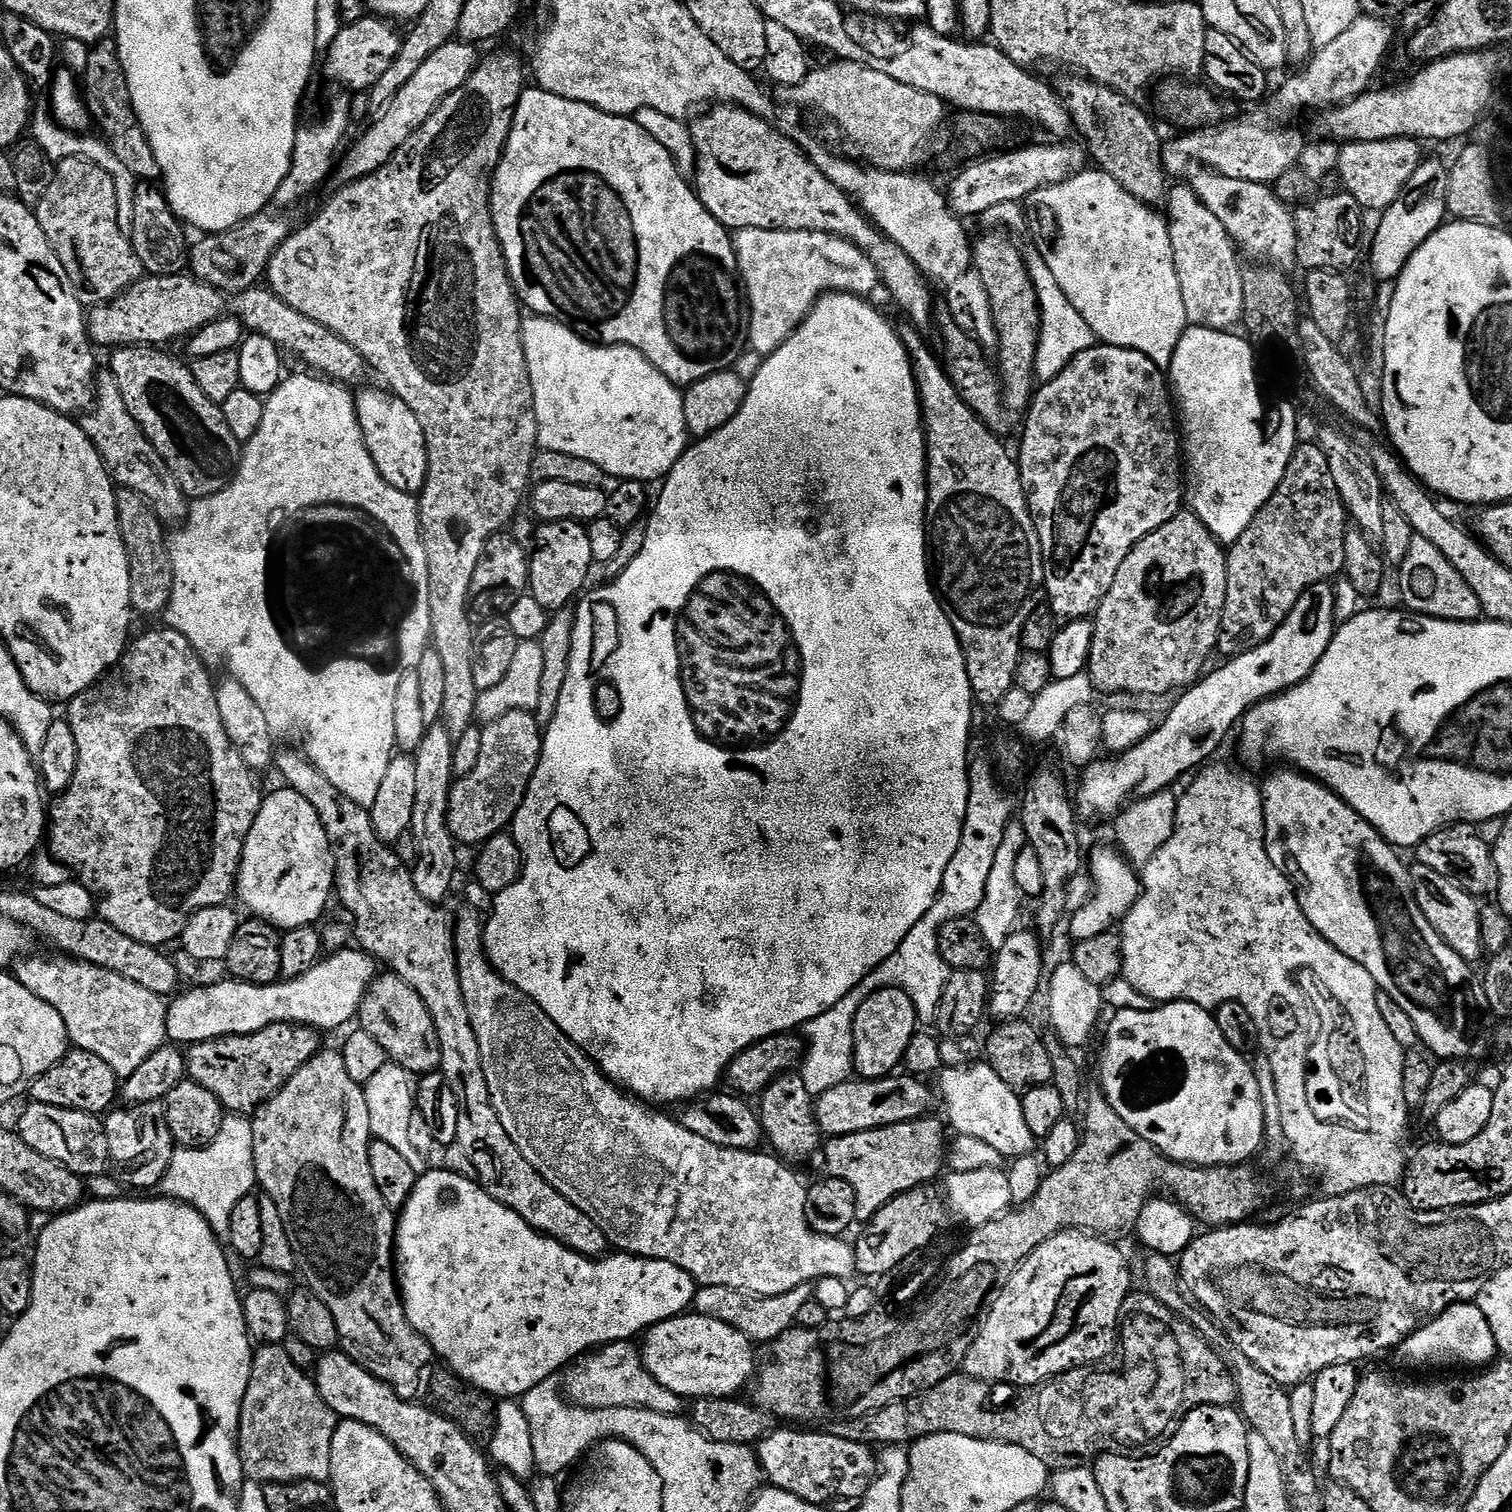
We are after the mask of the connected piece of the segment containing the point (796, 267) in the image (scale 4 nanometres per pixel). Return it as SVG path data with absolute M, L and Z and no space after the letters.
M737 228L732 245L738 258L738 276L746 293L748 343L760 358L782 347L822 296L847 294L868 298L880 284L880 276L870 258L840 236L798 230Z

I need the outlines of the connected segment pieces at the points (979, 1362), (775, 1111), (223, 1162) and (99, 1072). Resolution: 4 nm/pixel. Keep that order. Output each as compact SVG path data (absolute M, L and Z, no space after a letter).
M1083 1230L1059 1232L1054 1238L1042 1242L1038 1250L1026 1257L1004 1289L995 1293L979 1325L976 1340L964 1359L963 1375L993 1385L1016 1384L1017 1389L1022 1389L1031 1384L1043 1384L1072 1368L1099 1365L1108 1355L1109 1359L1118 1344L1120 1311L1132 1288L1128 1264L1116 1246Z
M799 1074L779 1076L758 1097L758 1115L763 1135L767 1143L772 1143L771 1151L779 1154L785 1161L804 1160L812 1151L822 1144L822 1133L816 1124L816 1106L810 1090L806 1090L806 1082L802 1082Z
M244 1114L225 1115L218 1138L205 1148L177 1147L164 1177L160 1179L158 1192L169 1200L181 1200L197 1208L210 1222L216 1235L227 1237L230 1230L230 1214L242 1198L257 1187L254 1162L254 1130L252 1121Z
M69 1050L57 1064L46 1070L46 1074L33 1082L30 1096L38 1104L103 1117L117 1103L115 1100L118 1100L118 1078L114 1070L110 1070L110 1066L106 1066L106 1062L98 1058L98 1054Z

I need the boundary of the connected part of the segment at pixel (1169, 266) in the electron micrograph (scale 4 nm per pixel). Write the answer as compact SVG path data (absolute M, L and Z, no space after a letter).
M1085 170L1066 182L1038 190L1028 197L1026 208L1029 225L1036 226L1039 220L1052 219L1056 237L1043 249L1044 261L1050 266L1050 274L1054 274L1054 282L1062 286L1062 294L1066 294L1070 306L1082 314L1097 341L1138 350L1159 368L1171 369L1174 350L1189 322L1186 305L1182 303L1182 286L1178 286L1178 270L1174 270L1174 250L1170 246L1167 219L1122 190L1110 174L1099 170Z

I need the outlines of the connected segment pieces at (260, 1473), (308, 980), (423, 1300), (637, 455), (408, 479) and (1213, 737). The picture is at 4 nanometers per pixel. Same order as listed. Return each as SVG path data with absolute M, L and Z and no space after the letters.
M261 1345L253 1353L250 1386L243 1399L237 1436L243 1472L247 1479L263 1484L300 1480L325 1483L332 1475L333 1434L340 1420L317 1390L315 1379L309 1373L307 1375L285 1350L283 1345Z
M348 946L333 951L309 972L293 980L281 979L275 984L242 984L224 978L221 984L196 988L185 996L177 995L168 1005L168 1040L176 1046L191 1046L223 1036L254 1034L271 1024L309 1024L317 1030L325 1030L340 1028L351 1020L353 1023L368 987L378 975L377 961L367 952L353 948Z
M428 1172L425 1176L423 1173L416 1181L411 1197L399 1213L394 1248L398 1253L398 1283L406 1318L414 1326L416 1333L428 1341L433 1353L439 1359L441 1356L444 1359L441 1361L447 1367L478 1390L488 1393L493 1398L522 1398L531 1388L544 1380L553 1379L557 1375L556 1371L559 1373L565 1365L585 1355L589 1350L612 1344L615 1340L632 1340L647 1332L653 1325L687 1313L693 1307L698 1285L692 1279L692 1275L678 1265L668 1260L648 1260L645 1256L632 1256L622 1251L605 1254L599 1258L583 1256L558 1242L553 1236L531 1228L517 1212L498 1202L475 1179L472 1180L467 1180L456 1172Z
M537 315L528 319L523 321L520 333L526 366L530 370L530 382L536 390L539 447L546 452L574 454L574 458L586 458L586 462L594 462L594 466L601 468L605 477L616 476L617 481L663 481L690 444L681 389L630 346L601 346L584 339L557 320L548 320Z
M364 388L360 393L357 391L354 396L358 422L364 435L364 445L366 450L370 450L370 458L374 458L374 466L378 466L378 474L382 474L382 478L390 482L394 490L419 494L424 489L428 477L428 443L422 430L422 422L418 422L414 410L410 410L410 406L402 402L402 398L398 398L391 390L380 388Z
M1331 583L1315 584L1310 586L1294 602L1294 610L1278 626L1278 630L1269 640L1254 646L1254 650L1243 652L1241 656L1225 659L1218 670L1209 677L1201 676L1195 684L1187 690L1181 691L1176 697L1176 704L1168 714L1159 721L1158 726L1143 738L1137 739L1131 746L1125 747L1124 752L1117 760L1104 760L1097 758L1083 769L1084 777L1080 780L1080 789L1074 792L1074 807L1079 819L1084 820L1108 820L1120 815L1126 805L1142 796L1149 796L1155 792L1162 792L1173 787L1179 776L1184 776L1188 771L1199 769L1205 762L1211 761L1212 756L1220 748L1220 743L1228 736L1228 731L1235 729L1243 721L1244 716L1264 700L1271 696L1279 696L1280 693L1298 686L1318 666L1322 654L1330 646L1338 627L1334 602L1336 601L1336 589Z

